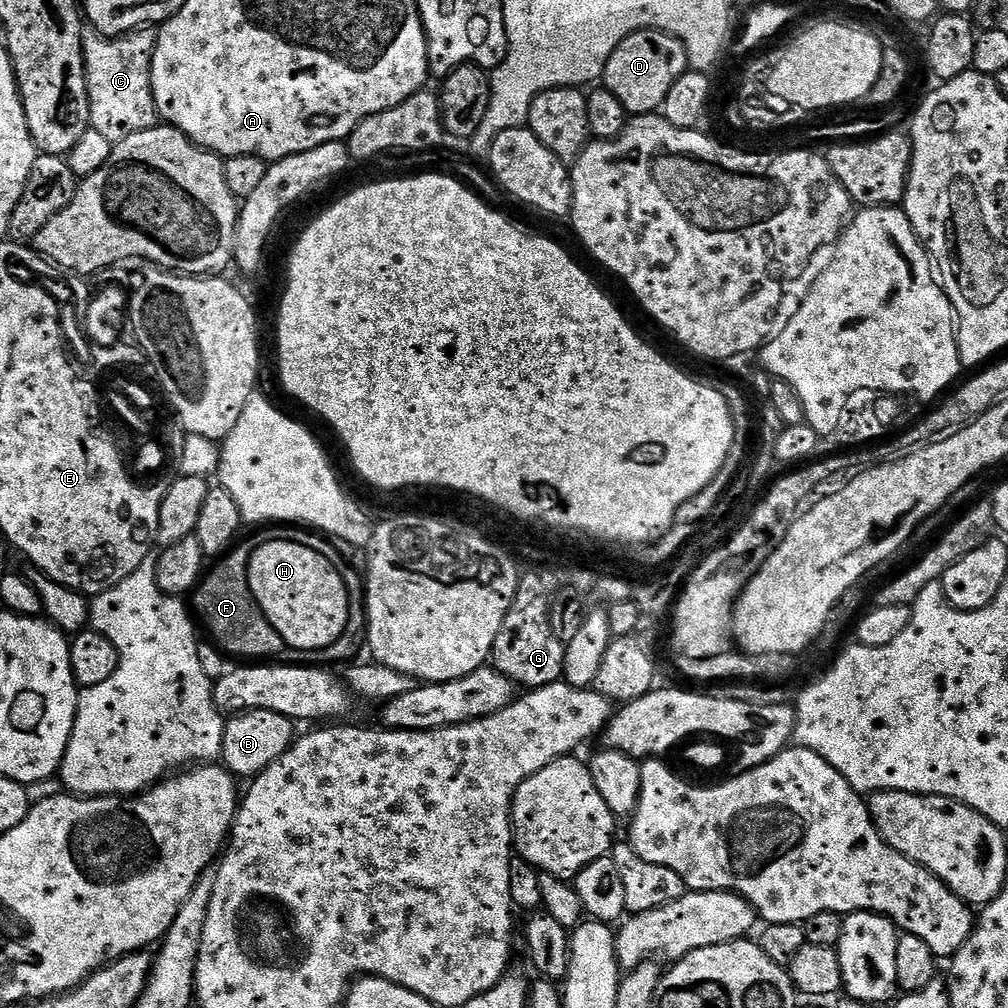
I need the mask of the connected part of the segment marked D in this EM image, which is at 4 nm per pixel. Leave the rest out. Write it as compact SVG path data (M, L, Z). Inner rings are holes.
M645 30L630 34L616 47L614 54L610 54L604 67L602 84L610 90L610 94L614 94L614 98L618 98L618 102L622 102L622 106L629 114L646 116L660 109L666 94L670 94L670 86L674 86L674 82L678 82L678 78L682 78L682 74L687 71L689 71L688 55L679 38L665 32Z

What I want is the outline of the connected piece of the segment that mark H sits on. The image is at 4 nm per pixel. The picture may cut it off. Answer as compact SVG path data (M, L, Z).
M272 540L269 544L261 543L253 552L250 562L248 563L248 577L250 578L250 590L256 599L256 605L262 609L265 618L272 623L272 631L280 635L281 641L292 648L297 648L300 652L320 652L331 649L335 640L343 637L344 631L348 628L348 587L345 586L344 580L340 577L340 572L332 565L329 557L323 556L315 547L308 544L299 544L296 540Z

